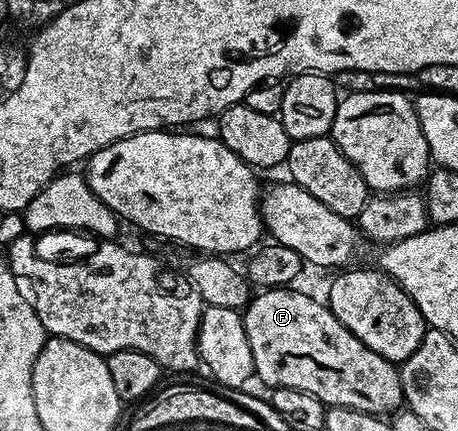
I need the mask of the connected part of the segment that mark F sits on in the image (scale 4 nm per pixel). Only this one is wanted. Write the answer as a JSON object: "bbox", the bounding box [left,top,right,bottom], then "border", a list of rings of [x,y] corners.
{"bbox":[242,287,405,415],"border":[[[285,287],[283,289],[265,289],[257,292],[252,300],[248,302],[247,307],[242,311],[244,326],[246,327],[246,339],[250,343],[250,355],[254,355],[254,367],[256,368],[255,376],[260,377],[260,381],[267,387],[272,389],[297,389],[298,391],[306,391],[310,395],[314,395],[319,401],[323,401],[325,406],[331,407],[341,405],[347,409],[357,409],[363,413],[374,413],[377,415],[392,415],[397,412],[405,404],[404,388],[400,382],[400,370],[397,362],[388,361],[382,355],[378,355],[378,351],[370,351],[370,347],[366,347],[360,340],[342,324],[332,310],[328,308],[323,300],[315,301],[308,293],[299,293],[296,287]]]}

